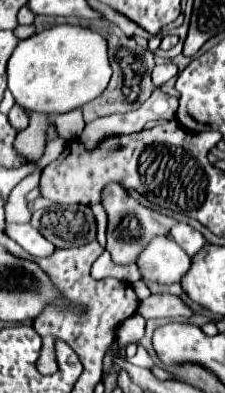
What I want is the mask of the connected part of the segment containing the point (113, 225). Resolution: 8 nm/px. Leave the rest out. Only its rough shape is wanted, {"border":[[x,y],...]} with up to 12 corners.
{"border":[[120,183],[102,189],[106,251],[128,265],[176,219],[140,205]]}

